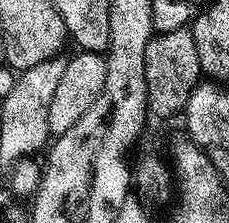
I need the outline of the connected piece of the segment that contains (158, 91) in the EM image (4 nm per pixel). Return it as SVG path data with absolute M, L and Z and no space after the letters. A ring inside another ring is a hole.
M187 26L170 33L153 34L152 40L146 45L146 93L148 110L155 118L156 115L160 119L179 116L201 79L198 45L194 45L194 37Z

